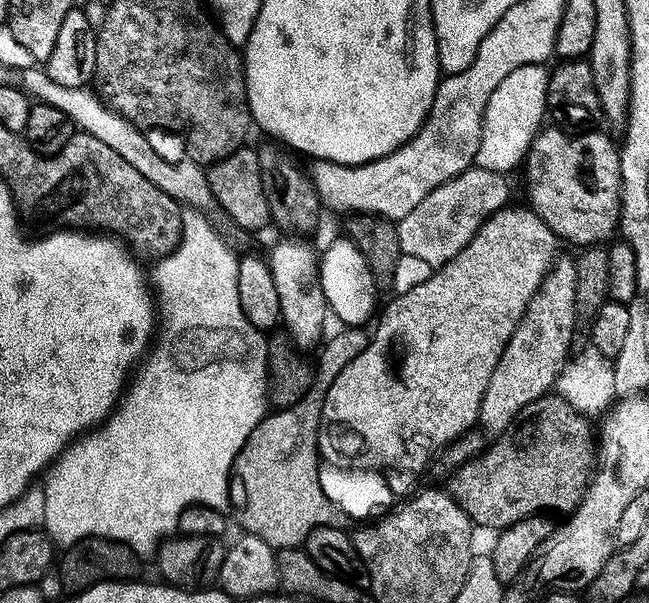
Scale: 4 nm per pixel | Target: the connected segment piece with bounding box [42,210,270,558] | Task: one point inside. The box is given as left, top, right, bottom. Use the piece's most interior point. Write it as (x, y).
(189, 407)

